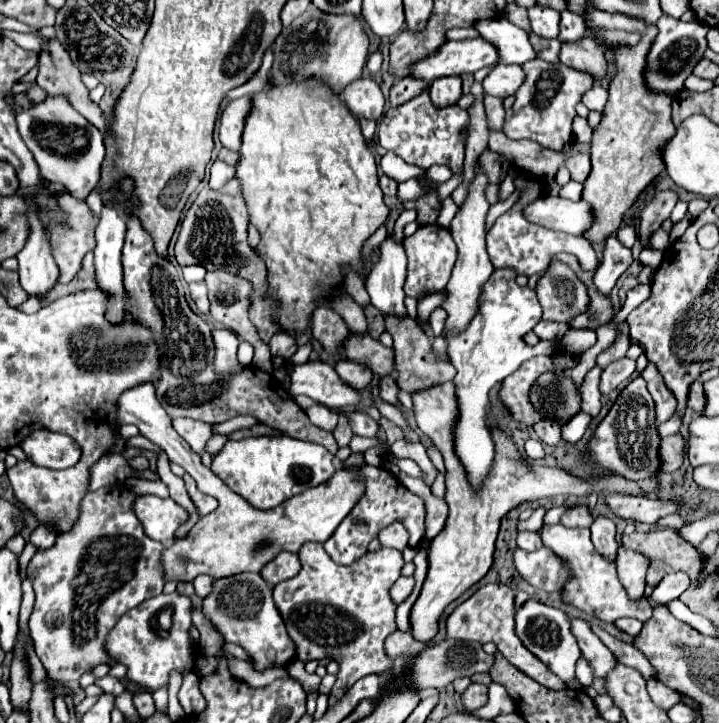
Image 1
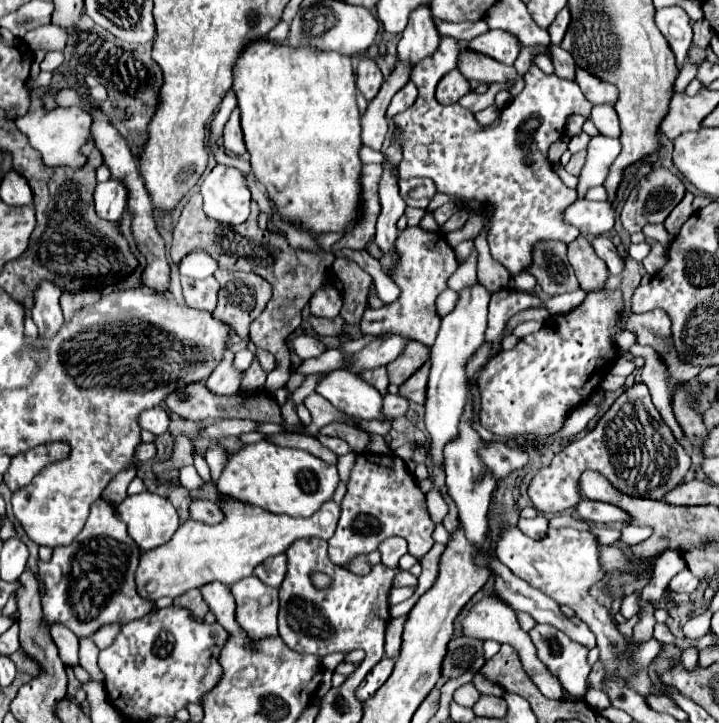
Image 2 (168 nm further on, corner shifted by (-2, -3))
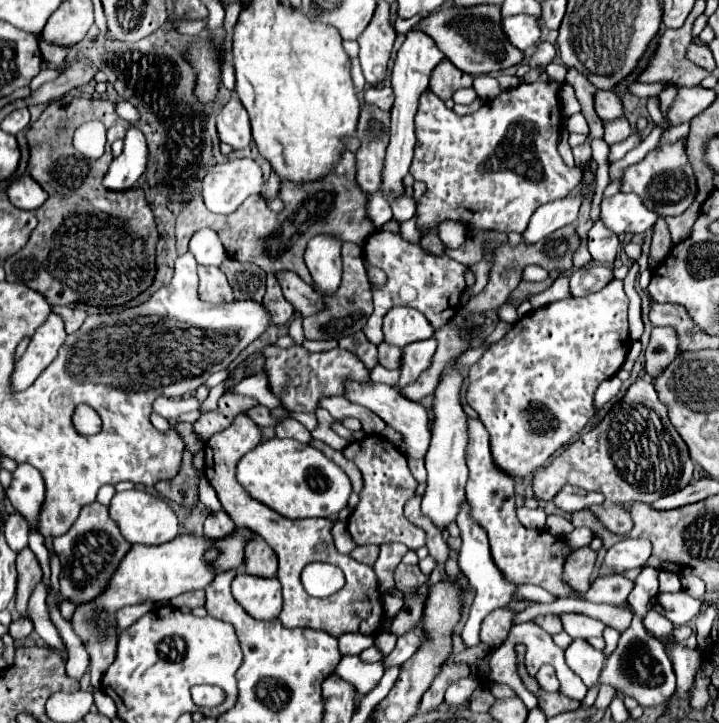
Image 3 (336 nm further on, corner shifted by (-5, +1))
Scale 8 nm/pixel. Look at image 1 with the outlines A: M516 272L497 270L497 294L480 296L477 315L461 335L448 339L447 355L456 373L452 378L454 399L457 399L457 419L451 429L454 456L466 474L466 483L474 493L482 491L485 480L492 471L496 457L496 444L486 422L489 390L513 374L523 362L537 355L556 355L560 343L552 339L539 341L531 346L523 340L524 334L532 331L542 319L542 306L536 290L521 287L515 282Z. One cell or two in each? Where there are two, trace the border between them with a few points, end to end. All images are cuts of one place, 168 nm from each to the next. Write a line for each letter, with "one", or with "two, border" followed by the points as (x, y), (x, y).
A: one

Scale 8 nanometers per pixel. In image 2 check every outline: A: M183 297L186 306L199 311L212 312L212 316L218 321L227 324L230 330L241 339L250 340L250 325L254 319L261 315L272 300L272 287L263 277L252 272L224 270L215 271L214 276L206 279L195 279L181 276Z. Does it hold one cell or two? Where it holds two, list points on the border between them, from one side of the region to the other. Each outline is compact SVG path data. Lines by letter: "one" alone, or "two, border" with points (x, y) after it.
A: two, border (214, 275), (219, 288), (212, 312)

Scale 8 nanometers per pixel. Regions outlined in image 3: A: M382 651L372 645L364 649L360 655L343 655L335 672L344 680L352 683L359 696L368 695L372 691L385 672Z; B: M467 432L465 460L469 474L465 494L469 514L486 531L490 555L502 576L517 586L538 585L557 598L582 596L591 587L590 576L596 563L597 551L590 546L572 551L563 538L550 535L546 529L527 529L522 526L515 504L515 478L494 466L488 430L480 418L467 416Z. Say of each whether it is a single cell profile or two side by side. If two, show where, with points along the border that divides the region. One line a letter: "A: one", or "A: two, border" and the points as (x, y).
A: two, border (359, 655), (366, 662), (382, 661)
B: two, border (572, 551), (564, 561), (561, 577), (574, 589), (576, 594)

